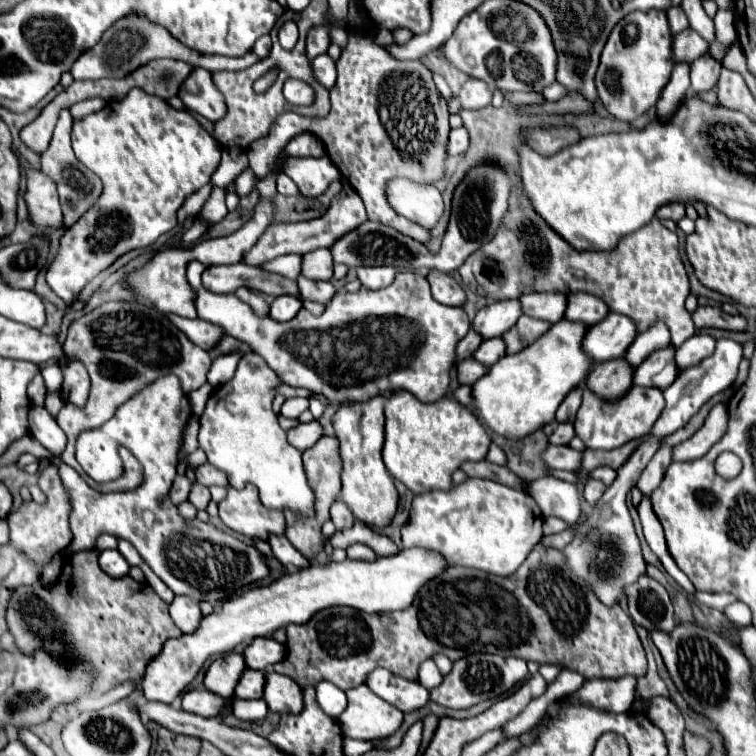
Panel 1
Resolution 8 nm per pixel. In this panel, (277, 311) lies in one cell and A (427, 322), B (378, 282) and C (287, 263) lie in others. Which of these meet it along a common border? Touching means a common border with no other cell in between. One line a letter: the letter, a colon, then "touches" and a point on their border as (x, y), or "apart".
A: touches (286, 320)
B: apart
C: apart

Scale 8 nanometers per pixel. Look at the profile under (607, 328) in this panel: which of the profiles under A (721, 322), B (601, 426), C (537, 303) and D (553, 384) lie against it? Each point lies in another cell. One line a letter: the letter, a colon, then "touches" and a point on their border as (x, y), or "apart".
A: apart
B: apart
C: apart
D: touches (583, 346)

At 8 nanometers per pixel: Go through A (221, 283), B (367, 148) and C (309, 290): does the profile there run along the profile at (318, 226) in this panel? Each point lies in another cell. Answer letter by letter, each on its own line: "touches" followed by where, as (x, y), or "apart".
A: touches (250, 265)
B: touches (359, 196)
C: apart

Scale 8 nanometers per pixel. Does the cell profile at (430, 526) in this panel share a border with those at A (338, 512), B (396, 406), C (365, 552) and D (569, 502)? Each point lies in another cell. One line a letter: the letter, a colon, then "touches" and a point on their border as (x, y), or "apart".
A: apart
B: touches (434, 489)
C: apart
D: touches (534, 501)

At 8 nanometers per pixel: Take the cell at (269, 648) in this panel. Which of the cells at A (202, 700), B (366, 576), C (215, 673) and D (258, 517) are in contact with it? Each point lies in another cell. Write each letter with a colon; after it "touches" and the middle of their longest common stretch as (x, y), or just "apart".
A: apart
B: touches (262, 636)
C: touches (244, 660)
D: apart

